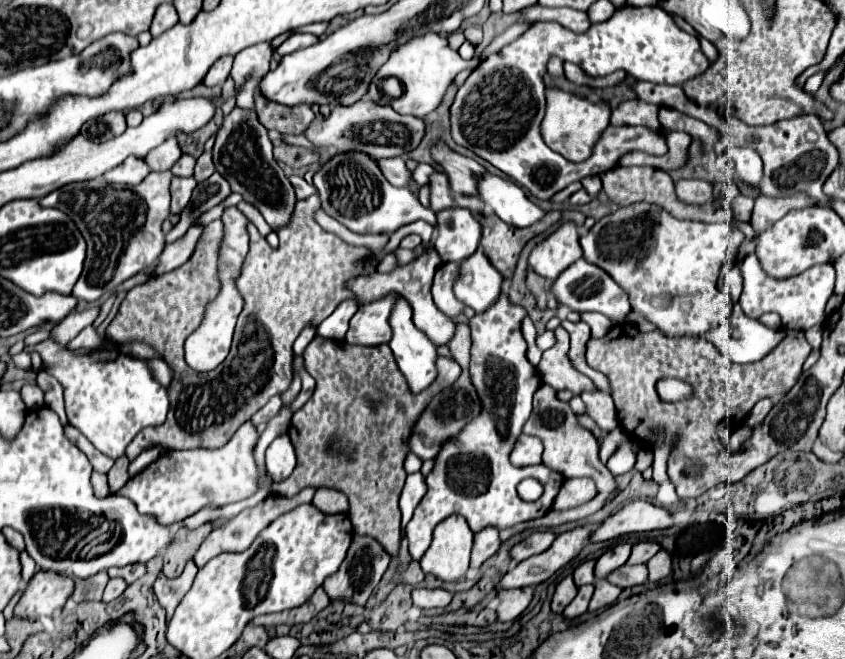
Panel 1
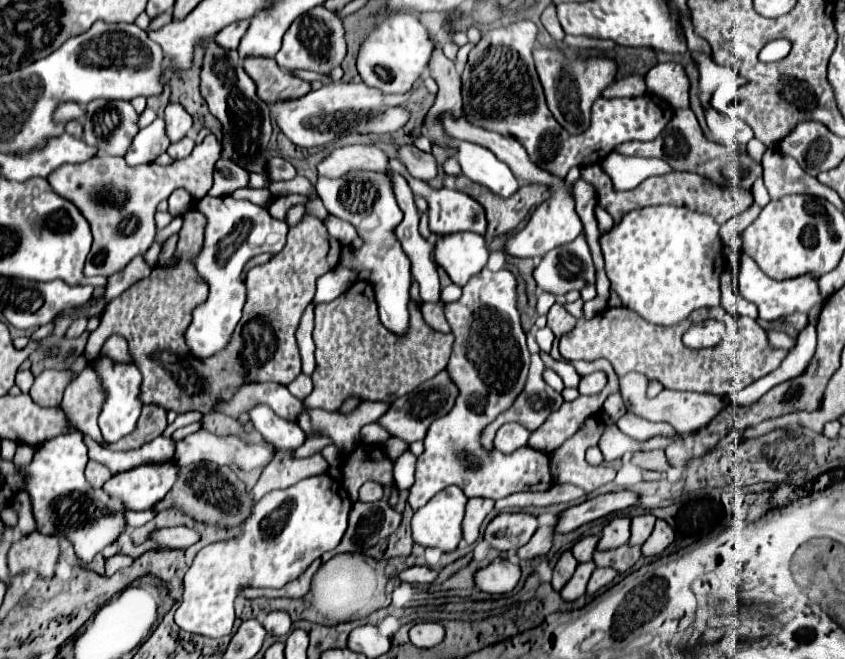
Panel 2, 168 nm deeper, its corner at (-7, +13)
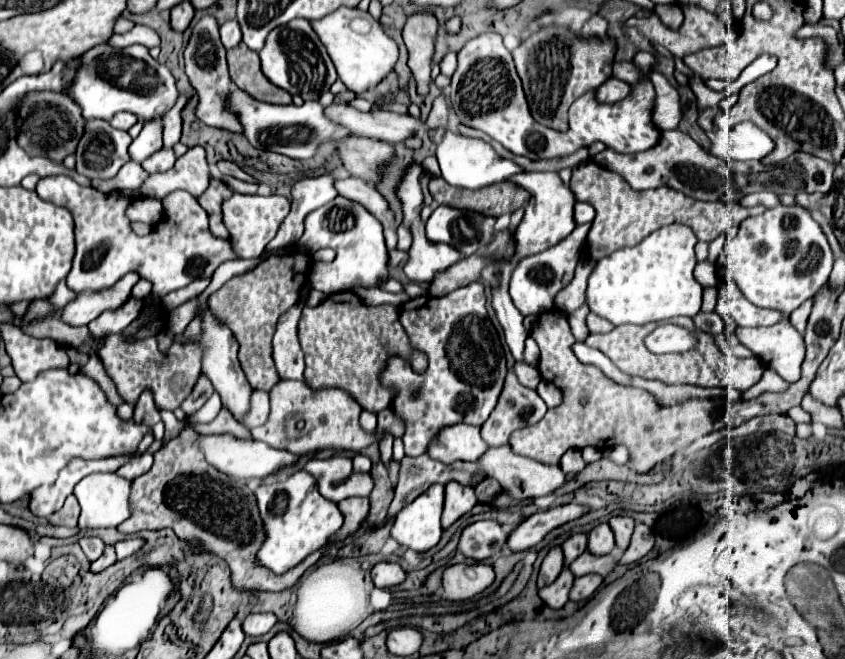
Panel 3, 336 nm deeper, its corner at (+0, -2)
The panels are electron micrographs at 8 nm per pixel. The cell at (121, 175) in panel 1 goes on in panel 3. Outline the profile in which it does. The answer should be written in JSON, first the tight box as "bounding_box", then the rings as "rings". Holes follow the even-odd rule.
{"bounding_box":[128,120,162,162],"rings":[[[152,120],[144,124],[140,136],[130,144],[128,152],[134,162],[144,162],[160,148],[162,148],[162,124],[158,124],[158,120]]]}

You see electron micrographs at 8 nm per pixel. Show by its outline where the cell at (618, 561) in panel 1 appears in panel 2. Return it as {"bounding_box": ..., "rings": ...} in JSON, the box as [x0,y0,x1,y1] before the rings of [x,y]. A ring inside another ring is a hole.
{"bounding_box":[597,517,629,551],"rings":[[[615,517],[611,519],[605,527],[603,527],[603,535],[597,543],[597,549],[599,551],[607,551],[607,549],[615,549],[615,547],[621,547],[629,541],[629,519],[627,517]]]}

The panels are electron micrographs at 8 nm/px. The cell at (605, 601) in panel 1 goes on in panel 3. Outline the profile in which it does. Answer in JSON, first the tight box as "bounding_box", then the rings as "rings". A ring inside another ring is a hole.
{"bounding_box":[570,574,602,602],"rings":[[[598,574],[580,576],[574,582],[574,588],[570,592],[570,600],[574,600],[574,602],[586,602],[586,600],[590,600],[596,594],[596,590],[600,586],[602,586],[602,576],[598,576]]]}

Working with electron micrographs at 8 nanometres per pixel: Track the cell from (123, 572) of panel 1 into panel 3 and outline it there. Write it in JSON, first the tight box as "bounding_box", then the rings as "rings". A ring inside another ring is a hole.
{"bounding_box":[80,536,104,562],"rings":[[[82,536],[80,546],[82,546],[82,550],[90,562],[98,560],[104,554],[104,542],[98,536]]]}

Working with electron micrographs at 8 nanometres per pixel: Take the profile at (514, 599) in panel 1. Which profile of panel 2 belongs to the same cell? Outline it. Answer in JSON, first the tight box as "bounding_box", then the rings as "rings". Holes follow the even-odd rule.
{"bounding_box":[473,557,521,595],"rings":[[[495,557],[487,567],[477,569],[473,579],[477,589],[491,595],[501,595],[515,589],[519,575],[521,575],[519,565],[507,561],[505,557]]]}

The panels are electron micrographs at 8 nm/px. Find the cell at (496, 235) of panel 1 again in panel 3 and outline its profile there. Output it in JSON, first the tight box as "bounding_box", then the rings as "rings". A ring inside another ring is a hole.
{"bounding_box":[430,178,530,218],"rings":[[[442,178],[430,180],[430,194],[438,204],[454,206],[460,210],[482,212],[482,216],[500,218],[502,214],[512,214],[518,208],[526,206],[530,194],[510,182],[494,184],[494,188],[484,188],[482,192],[470,192],[466,188],[454,188]]]}

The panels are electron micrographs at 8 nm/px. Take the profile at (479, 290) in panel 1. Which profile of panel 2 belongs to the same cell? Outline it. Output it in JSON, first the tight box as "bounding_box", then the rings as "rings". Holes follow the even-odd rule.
{"bounding_box":[433,233,489,287],"rings":[[[451,233],[451,235],[437,235],[435,239],[435,249],[433,249],[433,259],[437,265],[441,265],[447,275],[451,277],[451,281],[459,287],[463,287],[471,275],[479,273],[489,257],[489,249],[485,247],[485,239],[477,233]]]}

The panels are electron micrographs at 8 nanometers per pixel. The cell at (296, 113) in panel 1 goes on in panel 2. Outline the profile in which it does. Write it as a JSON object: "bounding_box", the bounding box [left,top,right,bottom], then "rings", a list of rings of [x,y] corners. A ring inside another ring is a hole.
{"bounding_box":[243,57,311,103],"rings":[[[247,57],[243,61],[247,75],[257,85],[257,95],[265,103],[297,99],[311,91],[311,85],[287,71],[283,71],[275,59],[269,57]]]}

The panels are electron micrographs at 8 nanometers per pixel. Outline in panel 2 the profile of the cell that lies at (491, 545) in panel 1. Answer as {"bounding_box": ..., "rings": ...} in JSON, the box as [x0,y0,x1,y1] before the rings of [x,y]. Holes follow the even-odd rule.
{"bounding_box":[463,497,493,545],"rings":[[[477,497],[477,499],[467,501],[467,509],[465,509],[465,517],[463,517],[463,541],[465,543],[471,545],[475,539],[479,539],[481,525],[491,509],[493,509],[491,499]]]}

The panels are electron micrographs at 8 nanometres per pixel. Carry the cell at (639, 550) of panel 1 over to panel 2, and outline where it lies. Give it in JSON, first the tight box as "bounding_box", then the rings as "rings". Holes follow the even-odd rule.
{"bounding_box":[629,513,655,545],"rings":[[[651,513],[633,517],[631,519],[631,539],[629,539],[629,545],[641,545],[645,541],[645,537],[651,535],[653,525],[655,525],[655,517]]]}

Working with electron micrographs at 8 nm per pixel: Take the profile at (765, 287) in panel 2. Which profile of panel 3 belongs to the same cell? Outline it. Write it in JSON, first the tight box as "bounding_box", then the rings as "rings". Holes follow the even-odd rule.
{"bounding_box":[716,276,786,326],"rings":[[[724,276],[724,280],[718,286],[718,306],[716,312],[726,320],[726,322],[736,322],[738,326],[772,326],[778,320],[786,320],[786,314],[778,310],[766,310],[760,306],[750,304],[744,294],[740,292],[738,284],[730,278]]]}

